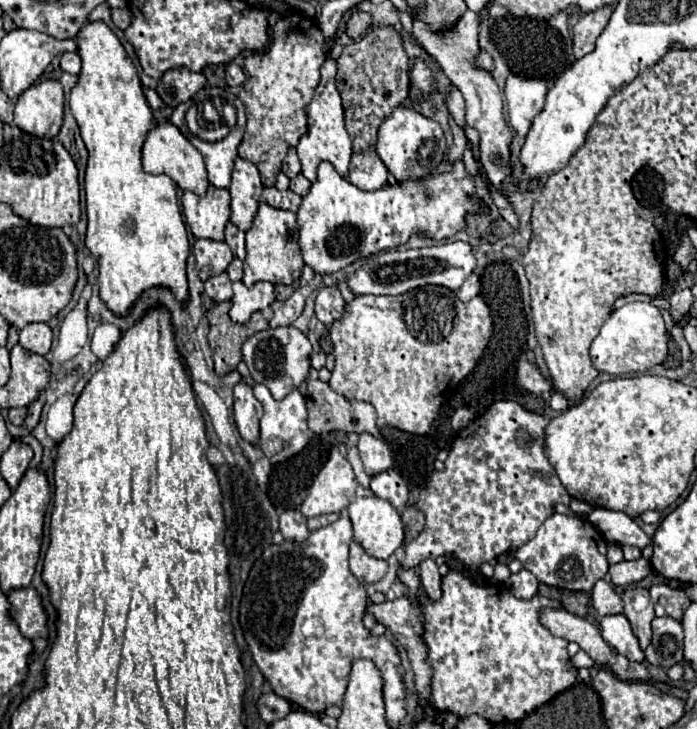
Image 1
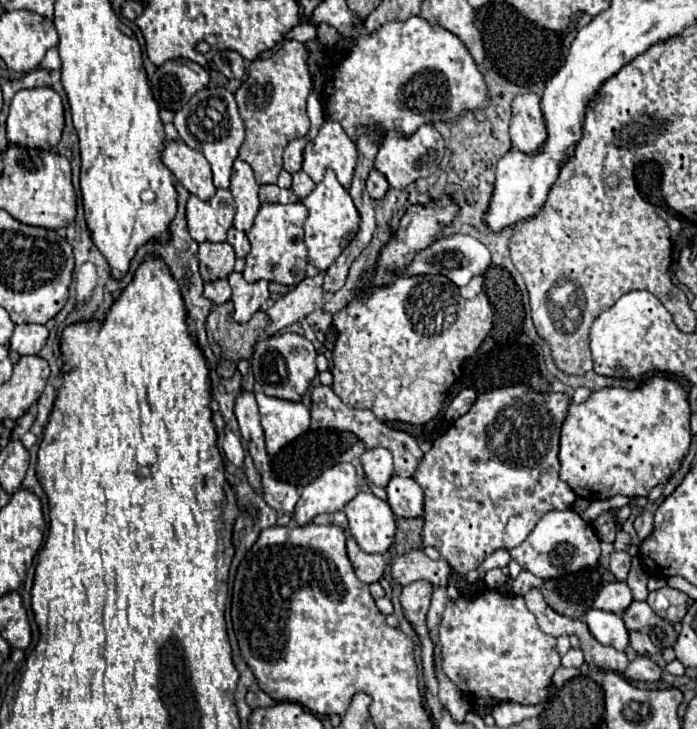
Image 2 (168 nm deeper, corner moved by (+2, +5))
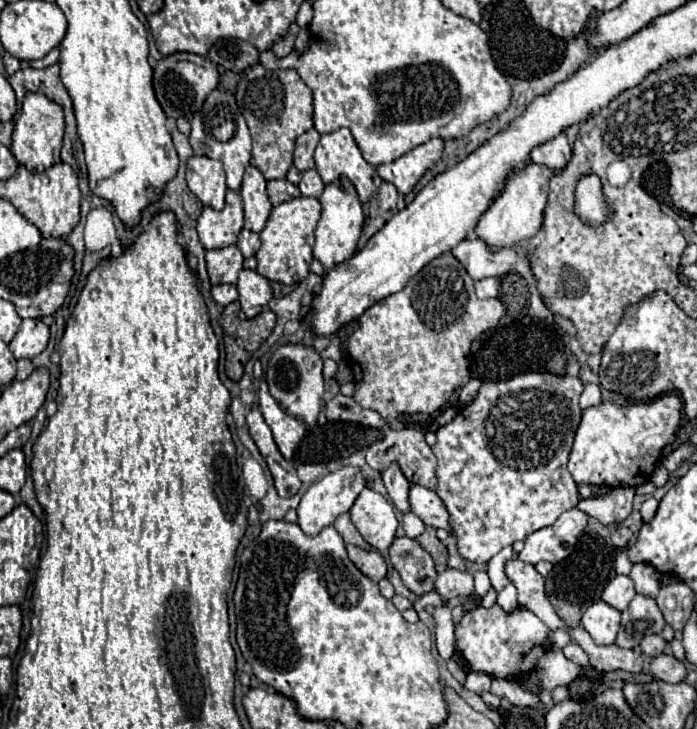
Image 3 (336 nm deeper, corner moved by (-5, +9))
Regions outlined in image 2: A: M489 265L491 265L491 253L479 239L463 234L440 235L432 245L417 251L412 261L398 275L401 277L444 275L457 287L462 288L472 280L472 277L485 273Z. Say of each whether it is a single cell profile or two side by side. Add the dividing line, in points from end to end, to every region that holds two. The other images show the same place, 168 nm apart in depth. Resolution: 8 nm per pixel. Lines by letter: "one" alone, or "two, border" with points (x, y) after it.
A: one

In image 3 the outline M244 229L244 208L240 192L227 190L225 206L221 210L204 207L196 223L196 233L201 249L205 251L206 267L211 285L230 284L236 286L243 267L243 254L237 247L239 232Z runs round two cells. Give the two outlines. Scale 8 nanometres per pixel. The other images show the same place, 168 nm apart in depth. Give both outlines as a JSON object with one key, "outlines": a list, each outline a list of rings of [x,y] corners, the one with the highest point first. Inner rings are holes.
{"outlines":[[[[227,190],[225,206],[221,210],[204,207],[201,216],[196,223],[196,233],[200,241],[201,249],[213,250],[222,249],[237,243],[239,232],[244,229],[244,208],[240,197],[240,192]]],[[[237,244],[205,251],[206,267],[211,285],[230,284],[236,286],[243,267],[243,254]]]]}

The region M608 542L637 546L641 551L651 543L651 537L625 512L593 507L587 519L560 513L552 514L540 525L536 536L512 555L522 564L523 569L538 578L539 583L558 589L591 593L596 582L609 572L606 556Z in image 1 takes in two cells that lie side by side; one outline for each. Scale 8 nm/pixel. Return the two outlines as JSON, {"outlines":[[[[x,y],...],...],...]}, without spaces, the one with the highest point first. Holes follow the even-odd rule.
{"outlines":[[[[593,507],[587,519],[602,532],[607,542],[637,546],[640,551],[651,543],[651,537],[644,533],[637,521],[625,512]]],[[[554,513],[540,525],[536,536],[512,555],[522,564],[523,569],[538,578],[539,583],[558,589],[591,593],[596,582],[609,572],[607,547],[608,542],[602,532],[588,519]]]]}

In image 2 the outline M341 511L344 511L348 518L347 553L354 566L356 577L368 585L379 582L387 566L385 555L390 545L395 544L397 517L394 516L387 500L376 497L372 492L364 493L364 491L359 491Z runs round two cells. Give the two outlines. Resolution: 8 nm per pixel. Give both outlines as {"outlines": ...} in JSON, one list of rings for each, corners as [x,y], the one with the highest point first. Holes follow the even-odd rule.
{"outlines":[[[[359,491],[341,511],[348,518],[350,536],[362,551],[387,555],[397,531],[397,517],[387,500]]],[[[350,534],[347,535],[347,553],[350,562],[354,566],[356,577],[360,581],[368,585],[380,581],[387,566],[385,555],[369,554],[362,551]]]]}

